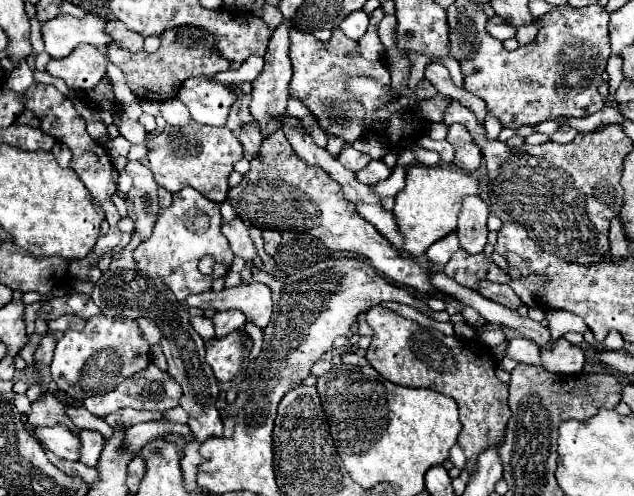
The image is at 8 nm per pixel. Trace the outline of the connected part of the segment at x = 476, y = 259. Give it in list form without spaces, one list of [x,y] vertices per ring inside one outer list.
[[[458,250],[448,260],[444,272],[462,286],[472,290],[476,290],[482,280],[498,282],[498,284],[510,282],[510,276],[502,268],[498,268],[490,258],[486,258],[484,254],[468,254],[464,250]]]

